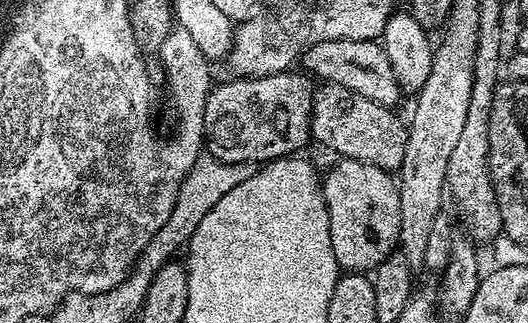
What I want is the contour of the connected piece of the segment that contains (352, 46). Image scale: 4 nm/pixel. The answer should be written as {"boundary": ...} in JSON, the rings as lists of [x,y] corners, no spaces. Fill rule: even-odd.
{"boundary":[[[375,39],[318,41],[307,44],[303,49],[303,70],[317,80],[320,78],[324,83],[342,85],[350,89],[350,93],[358,93],[358,97],[366,97],[370,101],[378,101],[378,105],[383,107],[395,108],[396,102],[402,97],[398,78],[394,75],[383,46]]]}

